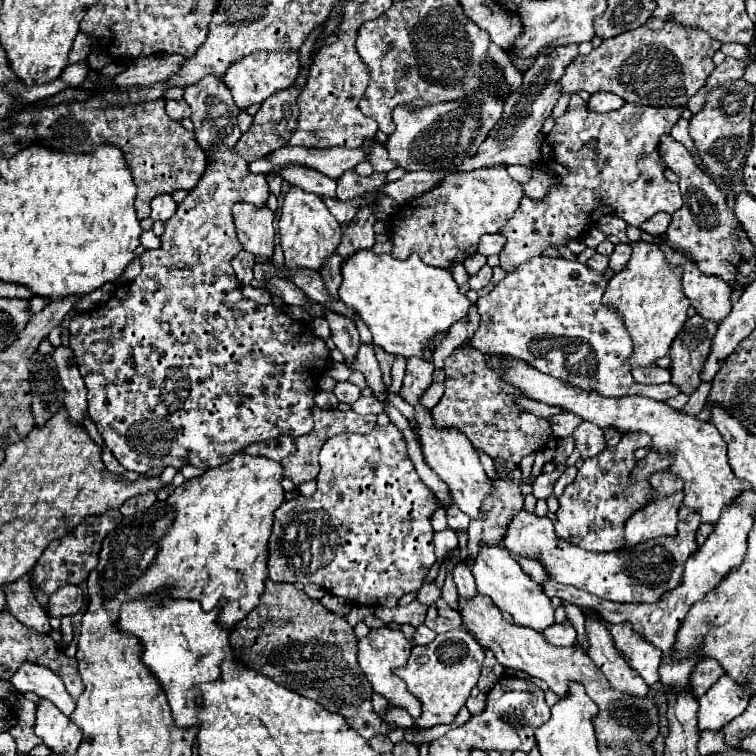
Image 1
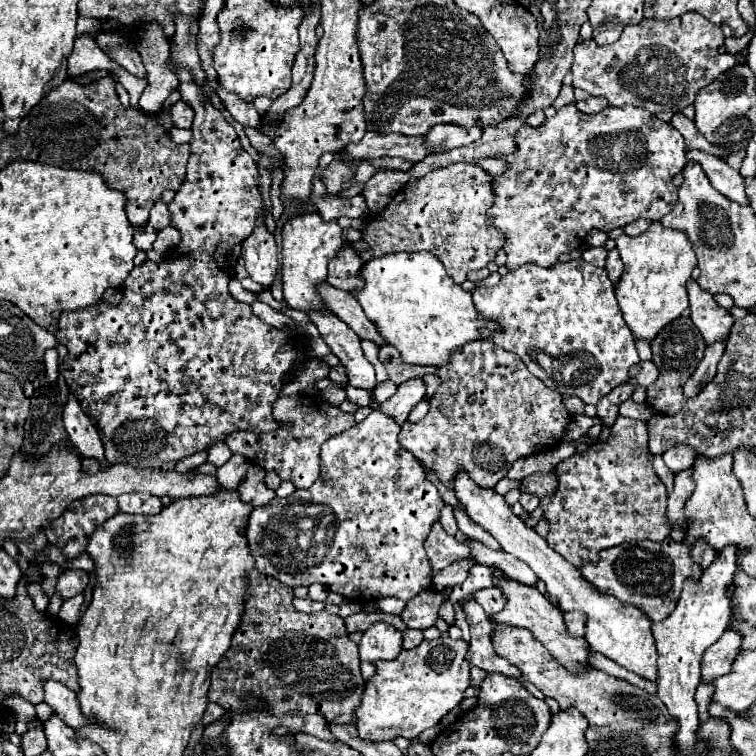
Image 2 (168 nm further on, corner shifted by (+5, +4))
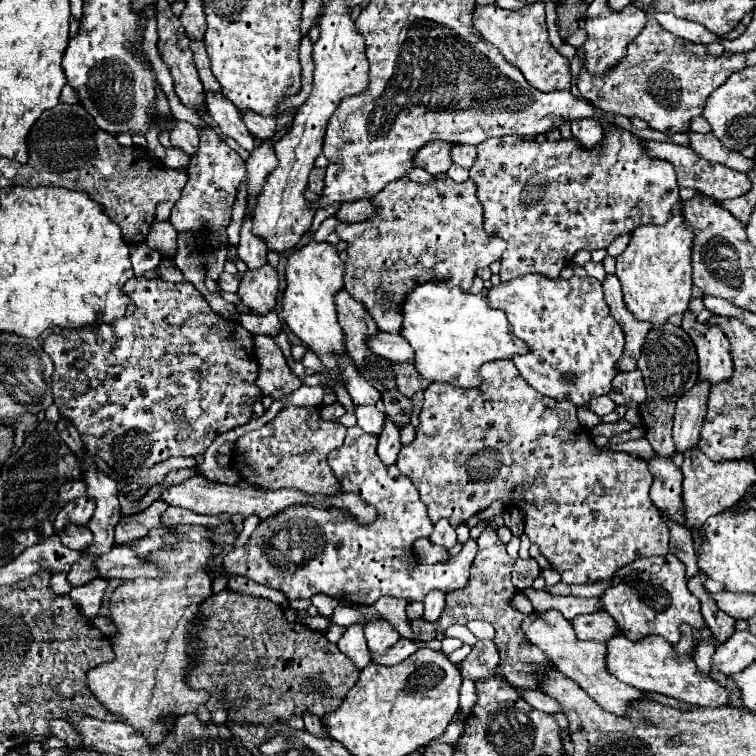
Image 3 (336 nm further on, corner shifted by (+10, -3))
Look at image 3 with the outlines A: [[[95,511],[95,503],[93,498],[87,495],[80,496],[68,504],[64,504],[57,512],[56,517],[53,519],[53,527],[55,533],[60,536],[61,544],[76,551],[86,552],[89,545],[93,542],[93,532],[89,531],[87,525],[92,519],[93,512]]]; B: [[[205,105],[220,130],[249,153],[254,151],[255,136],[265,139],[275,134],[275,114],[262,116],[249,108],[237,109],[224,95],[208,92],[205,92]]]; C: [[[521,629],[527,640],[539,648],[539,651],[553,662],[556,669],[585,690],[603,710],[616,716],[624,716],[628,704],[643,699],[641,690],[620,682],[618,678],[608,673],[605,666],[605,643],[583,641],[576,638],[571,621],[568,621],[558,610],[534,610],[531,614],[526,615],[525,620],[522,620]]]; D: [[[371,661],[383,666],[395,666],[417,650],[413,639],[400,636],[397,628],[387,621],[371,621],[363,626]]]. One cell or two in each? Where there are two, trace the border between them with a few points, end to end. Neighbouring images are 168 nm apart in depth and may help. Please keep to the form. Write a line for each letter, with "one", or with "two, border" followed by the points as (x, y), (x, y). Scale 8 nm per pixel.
A: two, border (86, 526), (72, 523), (55, 531)
B: two, border (238, 109), (237, 112), (241, 120), (254, 136)
C: one
D: two, border (400, 636), (383, 654), (371, 655)

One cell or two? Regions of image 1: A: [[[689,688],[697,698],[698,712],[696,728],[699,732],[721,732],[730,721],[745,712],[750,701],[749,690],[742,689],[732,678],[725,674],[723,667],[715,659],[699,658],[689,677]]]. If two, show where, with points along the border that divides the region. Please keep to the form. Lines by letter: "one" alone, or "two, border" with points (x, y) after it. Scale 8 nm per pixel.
A: two, border (725, 674), (722, 674), (697, 698)

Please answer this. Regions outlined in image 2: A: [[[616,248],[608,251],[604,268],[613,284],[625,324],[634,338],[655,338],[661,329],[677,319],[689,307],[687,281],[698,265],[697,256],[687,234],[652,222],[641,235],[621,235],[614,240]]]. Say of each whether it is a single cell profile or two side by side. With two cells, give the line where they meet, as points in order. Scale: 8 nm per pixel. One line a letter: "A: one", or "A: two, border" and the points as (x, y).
A: two, border (616, 247), (623, 269), (615, 288)

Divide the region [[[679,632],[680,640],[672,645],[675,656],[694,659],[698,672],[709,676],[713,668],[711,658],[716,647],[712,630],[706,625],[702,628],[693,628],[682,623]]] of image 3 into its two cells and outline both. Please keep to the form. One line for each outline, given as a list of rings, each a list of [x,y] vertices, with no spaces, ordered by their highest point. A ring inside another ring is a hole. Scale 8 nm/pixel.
[[[686,623],[679,626],[680,640],[672,645],[676,657],[687,657],[693,659],[695,651],[697,651],[703,643],[713,642],[714,634],[708,626],[702,628],[689,627]]]
[[[715,641],[703,643],[701,648],[695,651],[693,656],[698,672],[704,676],[709,676],[712,670],[711,658],[716,647]]]

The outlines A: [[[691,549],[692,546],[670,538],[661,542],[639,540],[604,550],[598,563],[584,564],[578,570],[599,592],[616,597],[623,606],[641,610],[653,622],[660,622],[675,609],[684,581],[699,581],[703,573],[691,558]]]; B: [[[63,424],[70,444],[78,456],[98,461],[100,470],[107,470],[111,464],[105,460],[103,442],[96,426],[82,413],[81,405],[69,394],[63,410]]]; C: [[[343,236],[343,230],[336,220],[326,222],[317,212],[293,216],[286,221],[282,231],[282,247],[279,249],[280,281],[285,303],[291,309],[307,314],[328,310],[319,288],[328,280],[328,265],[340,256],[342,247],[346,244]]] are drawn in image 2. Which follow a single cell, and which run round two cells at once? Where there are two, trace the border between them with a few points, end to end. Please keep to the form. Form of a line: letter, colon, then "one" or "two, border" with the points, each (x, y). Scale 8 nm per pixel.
A: one
B: one
C: one

